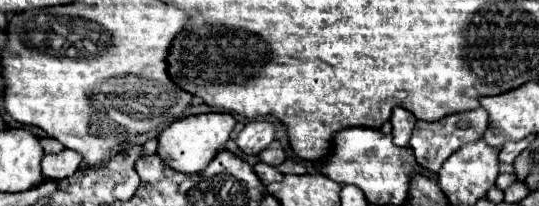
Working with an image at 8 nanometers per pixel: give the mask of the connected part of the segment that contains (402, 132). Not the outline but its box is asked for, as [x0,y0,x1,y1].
[392,106,416,146]

